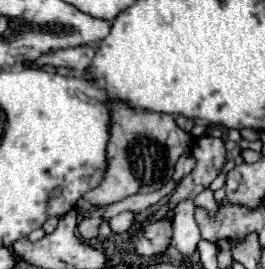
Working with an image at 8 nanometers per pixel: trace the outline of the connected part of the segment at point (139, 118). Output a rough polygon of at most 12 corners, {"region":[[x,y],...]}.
{"region":[[111,104],[105,208],[159,190],[193,138],[171,114]]}

